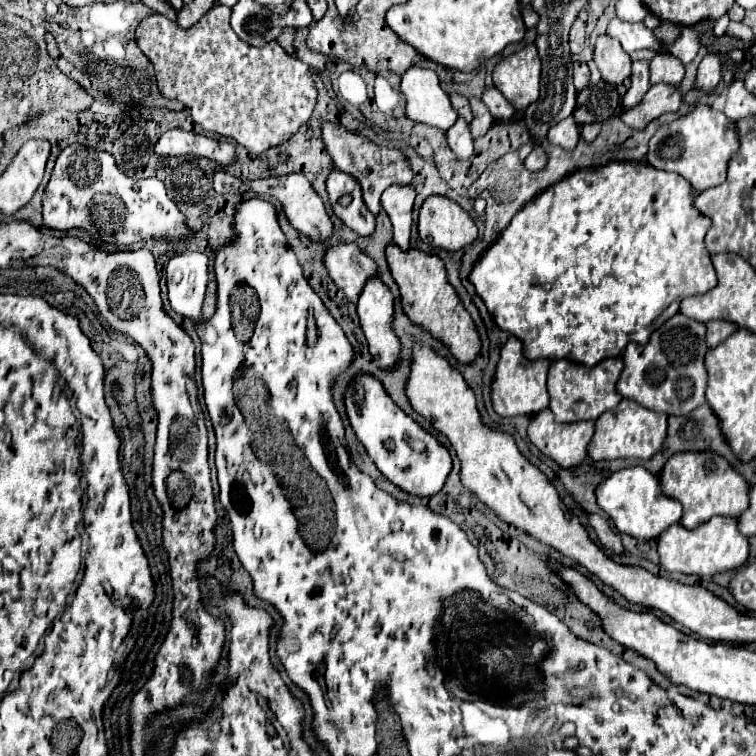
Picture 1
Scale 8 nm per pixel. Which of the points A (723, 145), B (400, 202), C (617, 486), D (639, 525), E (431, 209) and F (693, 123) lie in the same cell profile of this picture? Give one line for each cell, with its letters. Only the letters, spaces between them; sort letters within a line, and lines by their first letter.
A F
B
C D
E

